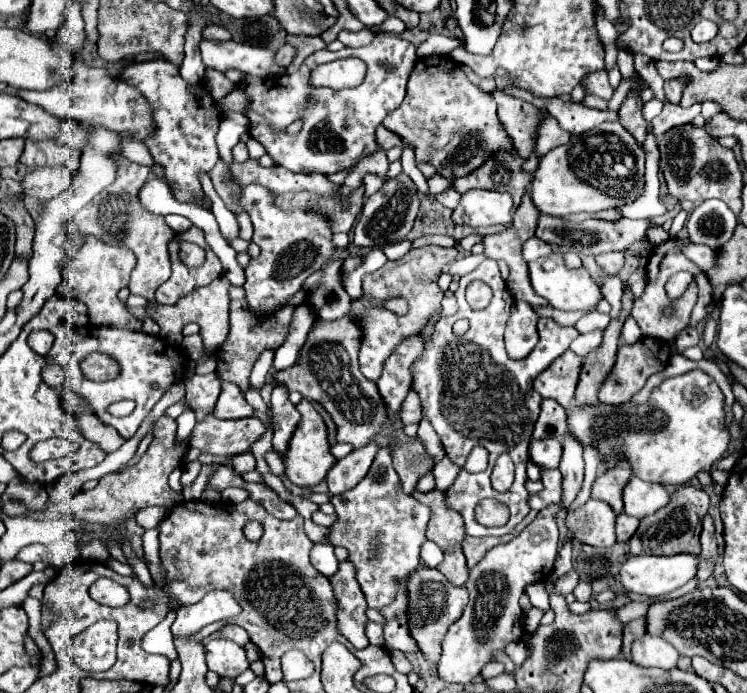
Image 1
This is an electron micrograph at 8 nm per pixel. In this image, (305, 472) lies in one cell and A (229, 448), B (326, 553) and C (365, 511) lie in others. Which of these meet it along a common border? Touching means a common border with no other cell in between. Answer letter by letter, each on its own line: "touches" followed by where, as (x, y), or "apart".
A: apart
B: apart
C: apart

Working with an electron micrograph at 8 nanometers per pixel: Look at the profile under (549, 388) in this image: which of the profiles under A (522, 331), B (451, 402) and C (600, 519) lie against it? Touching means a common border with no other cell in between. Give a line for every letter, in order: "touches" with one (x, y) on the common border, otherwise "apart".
A: apart
B: touches (542, 371)
C: apart

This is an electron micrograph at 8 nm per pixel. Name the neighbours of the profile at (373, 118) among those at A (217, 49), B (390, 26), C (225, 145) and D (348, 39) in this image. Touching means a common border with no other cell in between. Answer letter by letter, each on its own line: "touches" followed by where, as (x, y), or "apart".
A: touches (265, 77)
B: touches (388, 33)
C: touches (247, 119)
D: touches (362, 45)

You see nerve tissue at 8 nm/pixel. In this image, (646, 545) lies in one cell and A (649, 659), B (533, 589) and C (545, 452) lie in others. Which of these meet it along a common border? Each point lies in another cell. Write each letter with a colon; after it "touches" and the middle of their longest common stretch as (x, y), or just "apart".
A: apart
B: apart
C: apart

